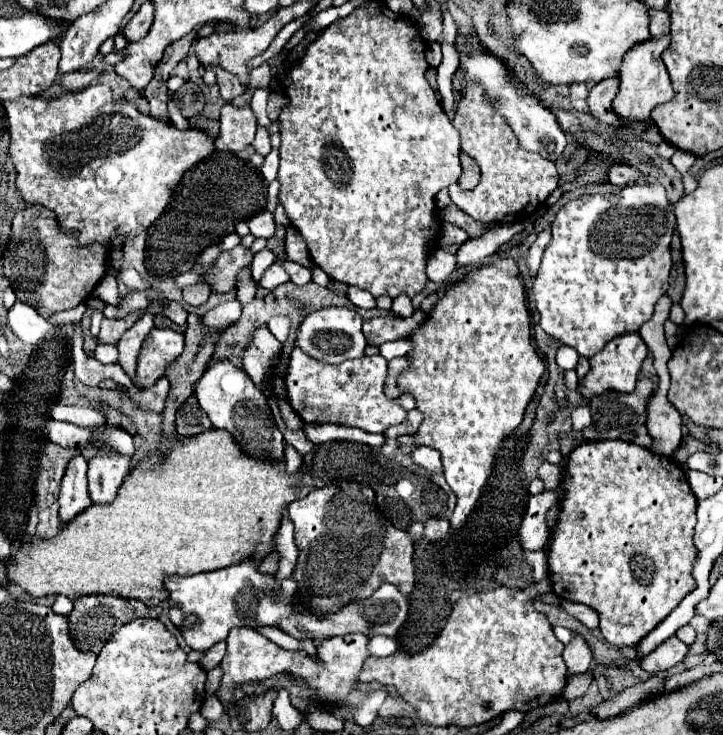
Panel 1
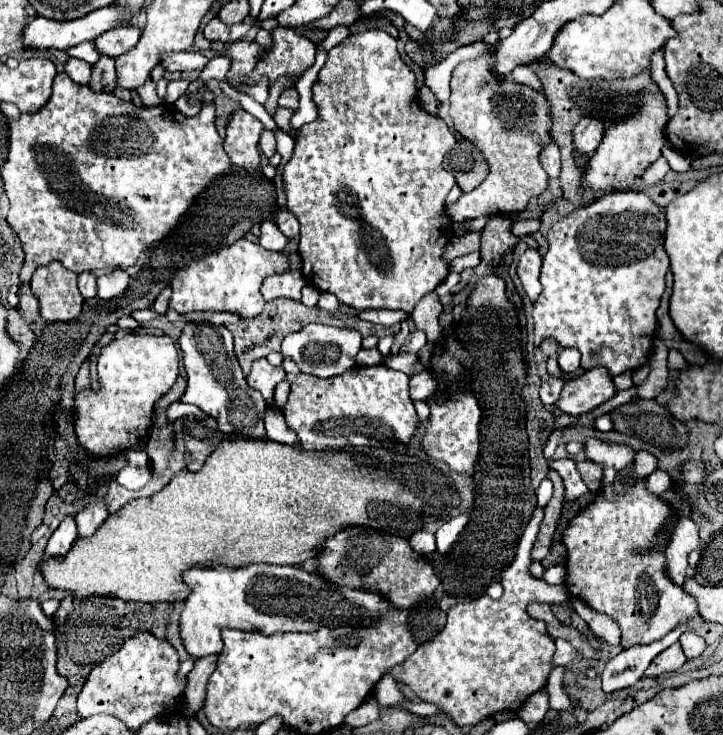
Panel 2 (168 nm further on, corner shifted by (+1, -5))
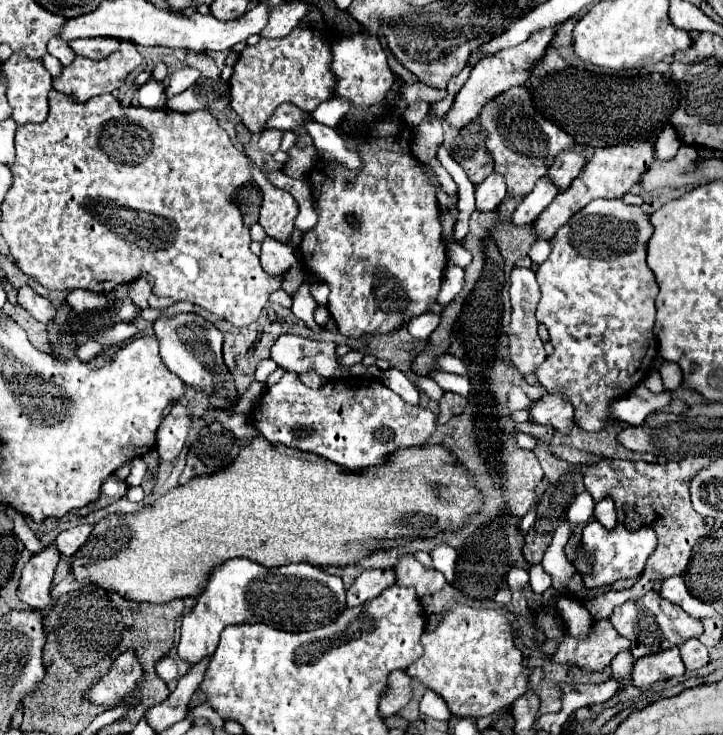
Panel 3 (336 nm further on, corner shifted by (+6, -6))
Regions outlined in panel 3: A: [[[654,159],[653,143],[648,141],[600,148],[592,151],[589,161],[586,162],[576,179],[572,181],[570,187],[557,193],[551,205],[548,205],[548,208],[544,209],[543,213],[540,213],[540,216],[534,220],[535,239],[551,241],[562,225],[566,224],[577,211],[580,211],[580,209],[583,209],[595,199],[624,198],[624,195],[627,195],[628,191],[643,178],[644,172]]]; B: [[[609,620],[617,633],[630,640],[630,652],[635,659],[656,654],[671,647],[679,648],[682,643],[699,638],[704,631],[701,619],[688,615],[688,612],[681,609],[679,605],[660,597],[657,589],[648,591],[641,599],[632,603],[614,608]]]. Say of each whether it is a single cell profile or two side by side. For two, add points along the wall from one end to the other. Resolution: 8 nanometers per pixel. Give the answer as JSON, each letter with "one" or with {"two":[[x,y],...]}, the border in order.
{"A":"one","B":"one"}

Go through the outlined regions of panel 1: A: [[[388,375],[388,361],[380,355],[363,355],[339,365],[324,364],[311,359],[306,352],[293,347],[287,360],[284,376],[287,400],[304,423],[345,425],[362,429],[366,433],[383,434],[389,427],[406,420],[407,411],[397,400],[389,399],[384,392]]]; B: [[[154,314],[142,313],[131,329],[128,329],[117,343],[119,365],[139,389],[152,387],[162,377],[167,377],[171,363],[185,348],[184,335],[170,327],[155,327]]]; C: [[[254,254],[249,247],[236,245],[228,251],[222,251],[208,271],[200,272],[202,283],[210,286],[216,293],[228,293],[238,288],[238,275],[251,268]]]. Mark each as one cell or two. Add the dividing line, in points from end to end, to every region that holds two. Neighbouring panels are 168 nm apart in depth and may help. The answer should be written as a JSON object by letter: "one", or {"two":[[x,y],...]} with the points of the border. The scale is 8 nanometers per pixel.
{"A":"one","B":{"two":[[154,326],[147,333],[136,353],[133,361],[134,372],[132,376]]},"C":"one"}

